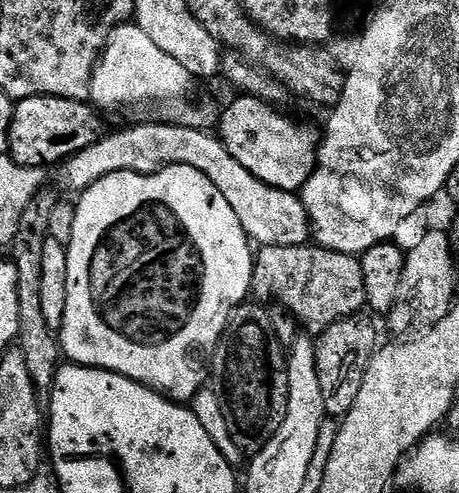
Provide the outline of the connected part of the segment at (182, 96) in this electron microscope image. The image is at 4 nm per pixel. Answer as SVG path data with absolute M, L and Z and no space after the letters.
M138 24L130 25L119 26L111 35L106 35L103 53L91 77L90 101L100 111L135 109L148 122L210 131L216 125L217 110L215 114L209 103L191 99L193 75L177 64L169 52L161 52Z

